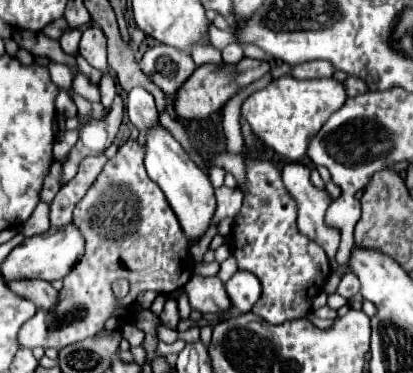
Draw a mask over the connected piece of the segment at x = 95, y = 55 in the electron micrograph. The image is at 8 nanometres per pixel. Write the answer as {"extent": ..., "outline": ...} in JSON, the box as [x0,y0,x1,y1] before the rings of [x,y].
{"extent":[79,24,107,70],"outline":[[[91,24],[91,28],[83,30],[81,44],[79,44],[81,56],[97,70],[107,70],[107,40],[101,28]]]}

